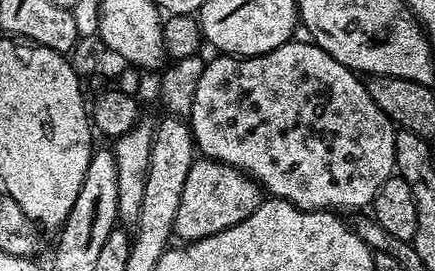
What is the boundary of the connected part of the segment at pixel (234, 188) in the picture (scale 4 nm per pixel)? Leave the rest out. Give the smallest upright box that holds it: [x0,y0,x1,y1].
[174,157,264,243]

